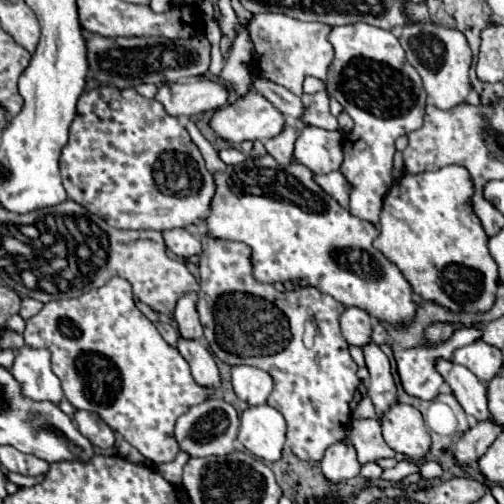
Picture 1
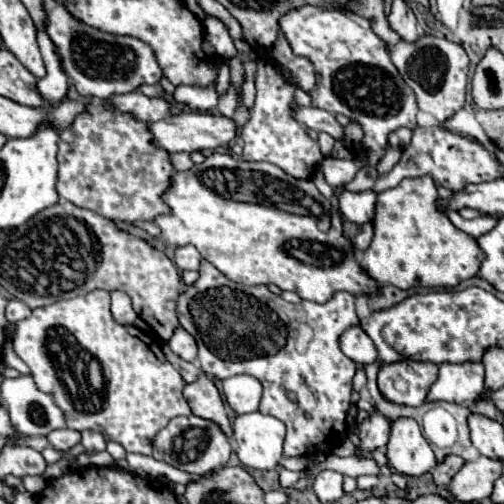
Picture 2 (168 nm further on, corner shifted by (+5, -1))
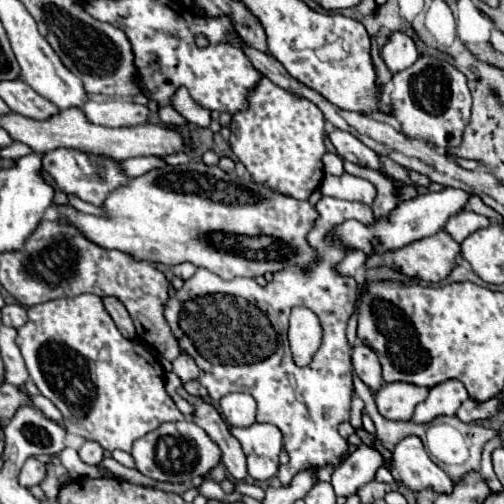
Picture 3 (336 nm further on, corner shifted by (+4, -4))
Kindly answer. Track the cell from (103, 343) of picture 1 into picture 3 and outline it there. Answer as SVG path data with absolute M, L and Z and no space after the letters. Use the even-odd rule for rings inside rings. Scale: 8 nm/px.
M96 294L50 300L28 308L28 322L18 328L16 344L26 360L30 378L62 412L70 434L98 440L108 450L130 452L132 444L164 422L186 416L166 392L164 368L138 342L124 338Z

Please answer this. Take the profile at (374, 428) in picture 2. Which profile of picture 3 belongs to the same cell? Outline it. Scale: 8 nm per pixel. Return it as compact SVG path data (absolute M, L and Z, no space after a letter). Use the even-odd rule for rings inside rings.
M360 444L332 474L332 486L336 496L350 496L364 484L374 480L376 470L384 464L382 454L368 444Z

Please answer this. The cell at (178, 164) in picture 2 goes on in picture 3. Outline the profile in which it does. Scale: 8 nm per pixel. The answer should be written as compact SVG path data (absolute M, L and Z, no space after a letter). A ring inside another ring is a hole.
M144 156L144 158L130 158L130 160L124 160L120 162L122 164L122 170L128 174L128 176L142 176L150 170L158 170L158 168L164 168L168 166L164 158L158 158L158 156Z

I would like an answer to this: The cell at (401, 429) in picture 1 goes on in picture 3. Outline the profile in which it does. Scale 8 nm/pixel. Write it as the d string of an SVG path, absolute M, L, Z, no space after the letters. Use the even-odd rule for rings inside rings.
M406 436L400 440L392 452L392 468L398 472L402 484L410 490L420 492L424 488L434 488L434 492L450 492L450 476L432 462L424 444L418 436Z

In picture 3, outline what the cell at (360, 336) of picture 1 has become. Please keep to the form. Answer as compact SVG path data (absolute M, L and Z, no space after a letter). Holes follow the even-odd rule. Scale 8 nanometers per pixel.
M358 344L352 348L352 364L354 364L354 372L360 376L360 380L372 390L376 392L384 380L382 380L382 370L380 370L380 362L378 356L372 348L368 348L366 344Z

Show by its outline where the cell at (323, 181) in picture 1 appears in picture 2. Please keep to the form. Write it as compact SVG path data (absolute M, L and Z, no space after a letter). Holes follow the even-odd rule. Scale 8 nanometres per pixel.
M343 191L339 201L341 201L341 213L353 221L353 223L369 223L373 221L373 211L375 211L375 193L373 191L363 191L363 193L349 193Z

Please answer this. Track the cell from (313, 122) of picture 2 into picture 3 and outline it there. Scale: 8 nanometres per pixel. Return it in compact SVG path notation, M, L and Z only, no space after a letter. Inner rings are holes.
M334 128L332 132L328 132L328 138L330 142L334 144L336 152L340 156L344 156L346 160L358 164L358 166L364 166L364 168L372 168L372 170L380 170L382 164L376 156L374 150L370 150L368 146L364 146L356 136L352 136L350 132L344 132L340 128Z

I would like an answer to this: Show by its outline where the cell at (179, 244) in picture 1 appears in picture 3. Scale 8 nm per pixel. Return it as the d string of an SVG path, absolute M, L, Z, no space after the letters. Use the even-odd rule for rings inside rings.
M182 262L182 264L176 264L176 266L172 268L172 272L174 272L178 278L182 278L182 280L188 280L190 276L194 276L194 272L196 272L196 266L194 266L194 264L190 264L190 262Z

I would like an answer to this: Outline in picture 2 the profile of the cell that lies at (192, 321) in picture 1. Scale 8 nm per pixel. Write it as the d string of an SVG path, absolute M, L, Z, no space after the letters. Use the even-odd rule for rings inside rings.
M179 327L179 329L175 331L175 335L171 337L169 349L173 349L173 353L177 353L183 361L189 361L189 363L197 361L197 343L195 343L195 339L193 339L189 333L185 333L185 329L181 329L181 327Z

